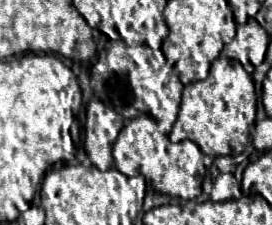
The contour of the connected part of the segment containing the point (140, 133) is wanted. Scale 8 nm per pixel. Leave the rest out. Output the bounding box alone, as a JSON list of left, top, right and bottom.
[113,114,205,200]

